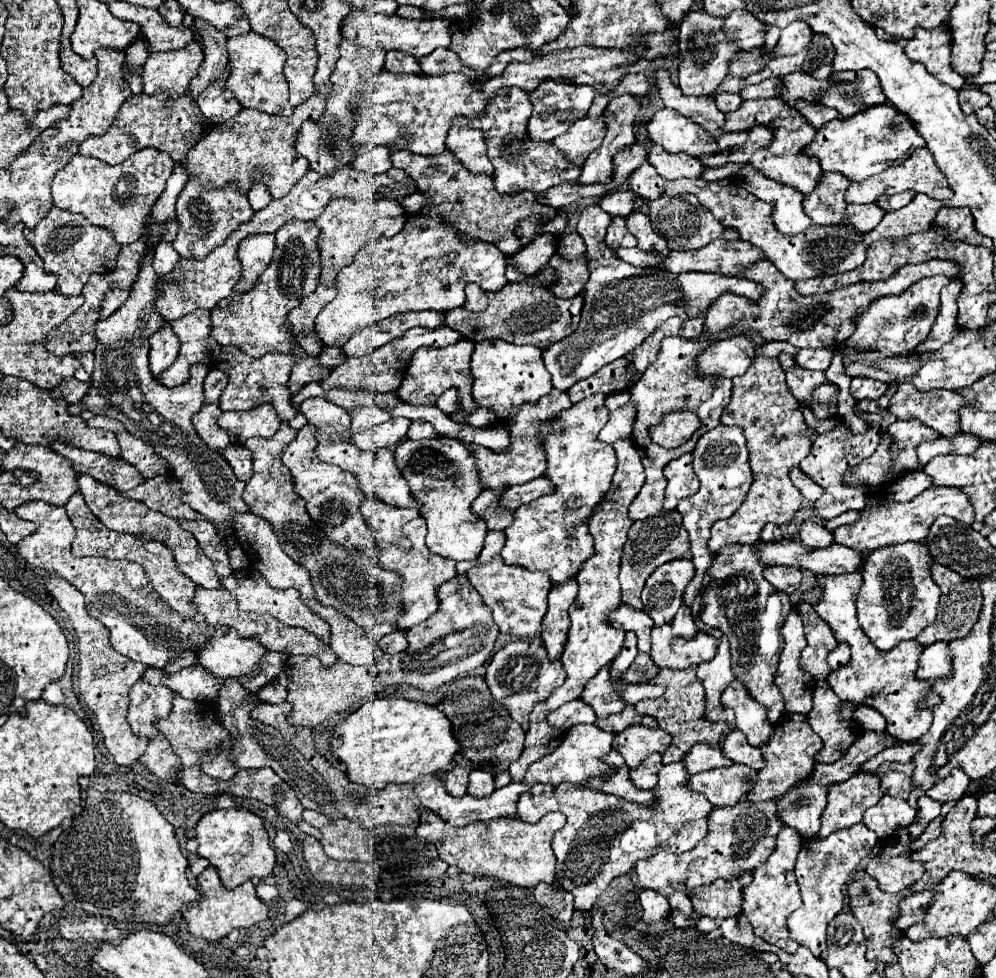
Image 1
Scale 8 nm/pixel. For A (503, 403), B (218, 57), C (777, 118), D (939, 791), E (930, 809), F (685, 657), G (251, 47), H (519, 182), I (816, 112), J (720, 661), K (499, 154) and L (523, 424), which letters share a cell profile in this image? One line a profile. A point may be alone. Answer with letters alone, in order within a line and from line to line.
A
B
C
D
E
F
G
H K
I
J
L

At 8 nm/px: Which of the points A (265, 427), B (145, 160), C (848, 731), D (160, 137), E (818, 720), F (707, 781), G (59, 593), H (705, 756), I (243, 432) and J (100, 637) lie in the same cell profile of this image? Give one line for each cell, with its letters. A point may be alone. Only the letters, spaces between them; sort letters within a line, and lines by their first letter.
A I
B
C E
D
F
G J
H

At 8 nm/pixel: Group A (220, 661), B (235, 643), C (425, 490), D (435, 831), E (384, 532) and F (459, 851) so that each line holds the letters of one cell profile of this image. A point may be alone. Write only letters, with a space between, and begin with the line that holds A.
A B
C
D F
E

